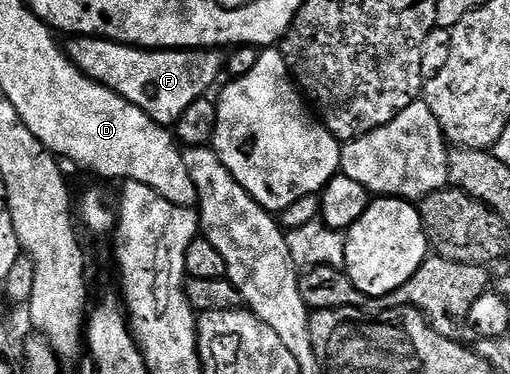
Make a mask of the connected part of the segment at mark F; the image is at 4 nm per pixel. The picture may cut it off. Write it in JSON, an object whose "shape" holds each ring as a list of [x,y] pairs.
{"shape":[[[75,36],[69,42],[64,51],[85,76],[120,94],[120,98],[132,102],[132,106],[144,110],[148,118],[163,126],[177,125],[180,114],[184,114],[192,102],[203,99],[217,82],[218,75],[221,77],[224,72],[224,56],[218,50],[151,50],[117,44],[100,36]]]}

